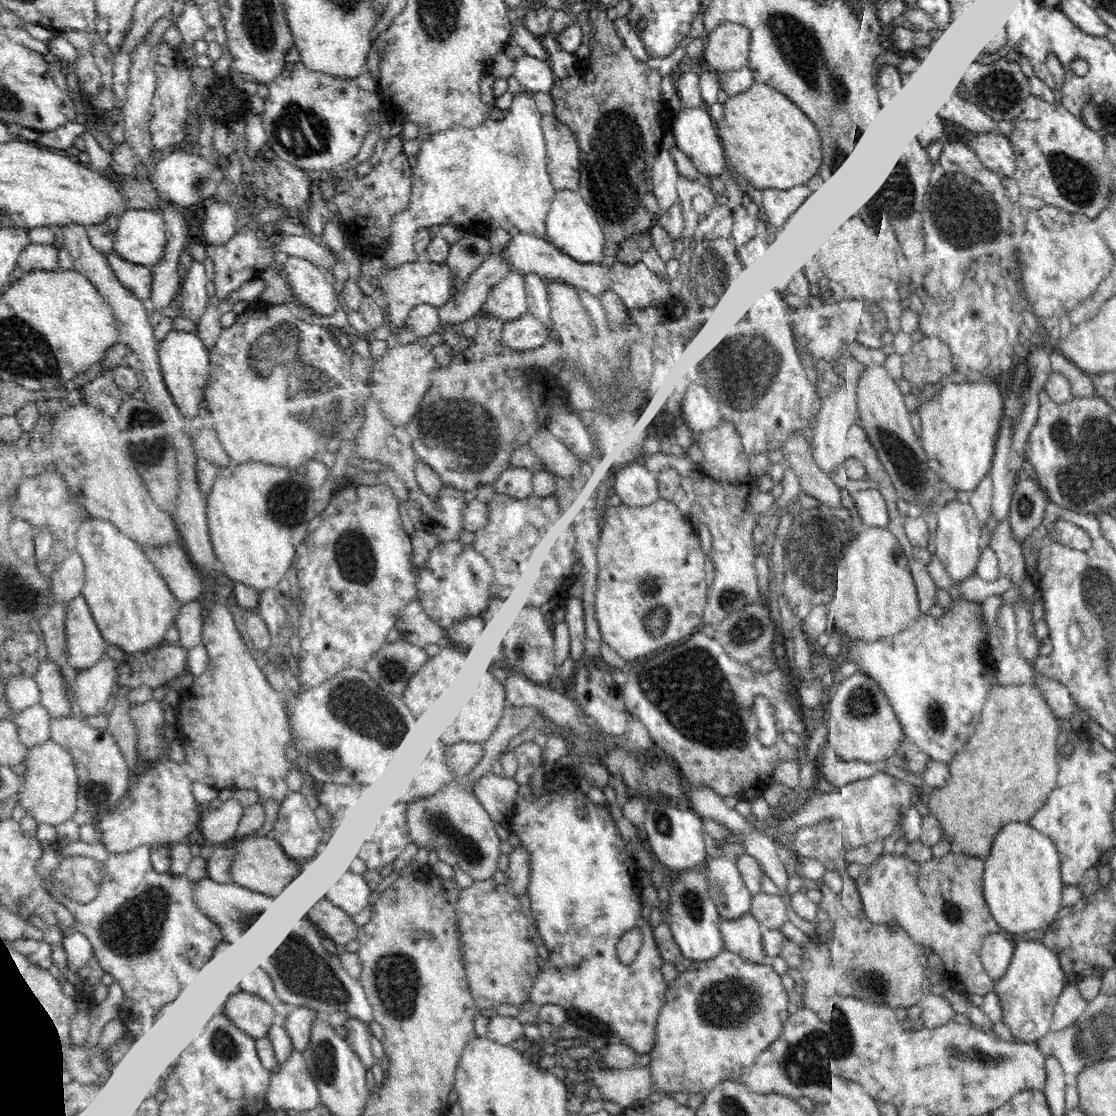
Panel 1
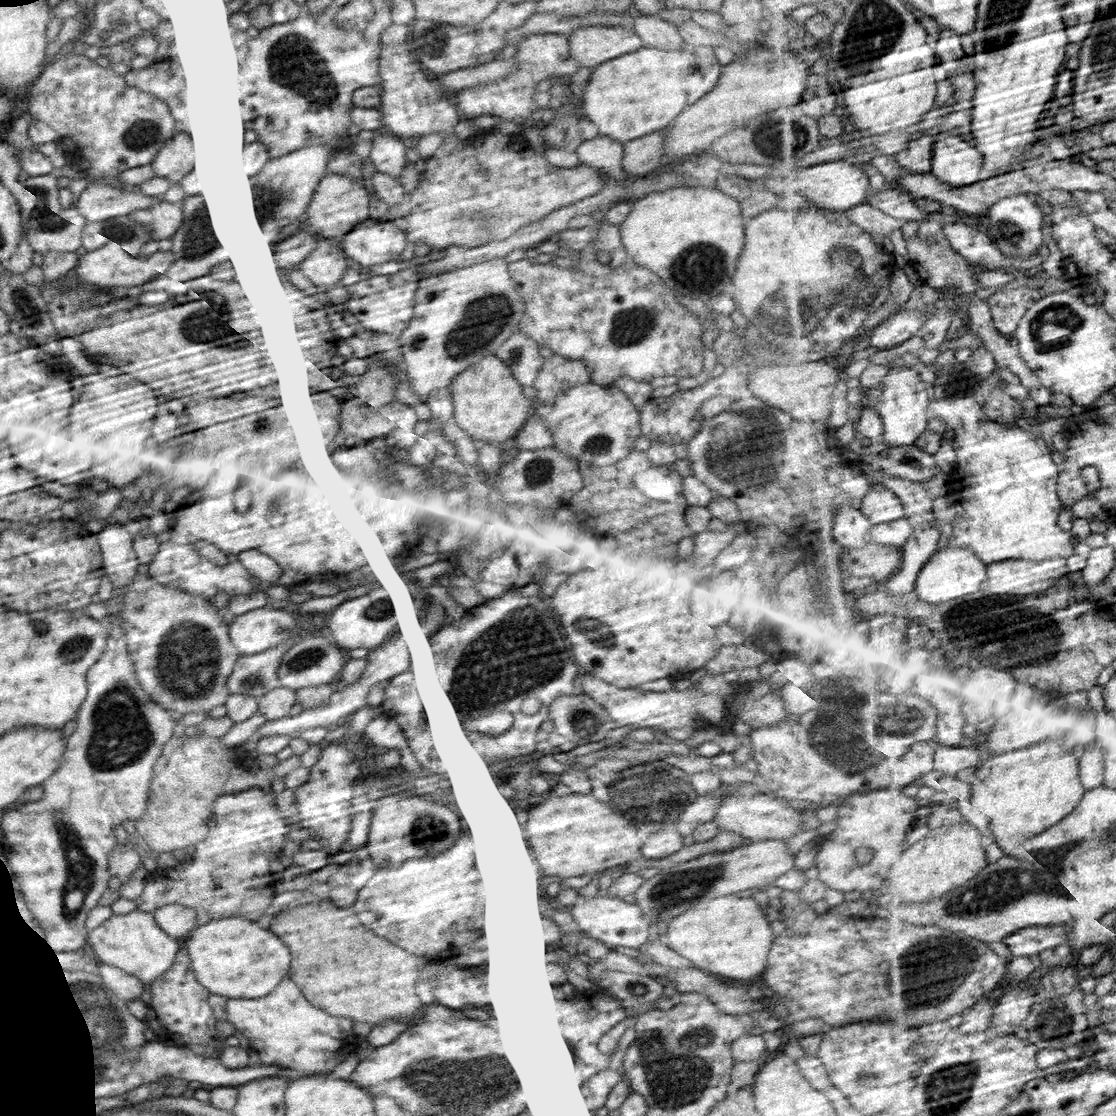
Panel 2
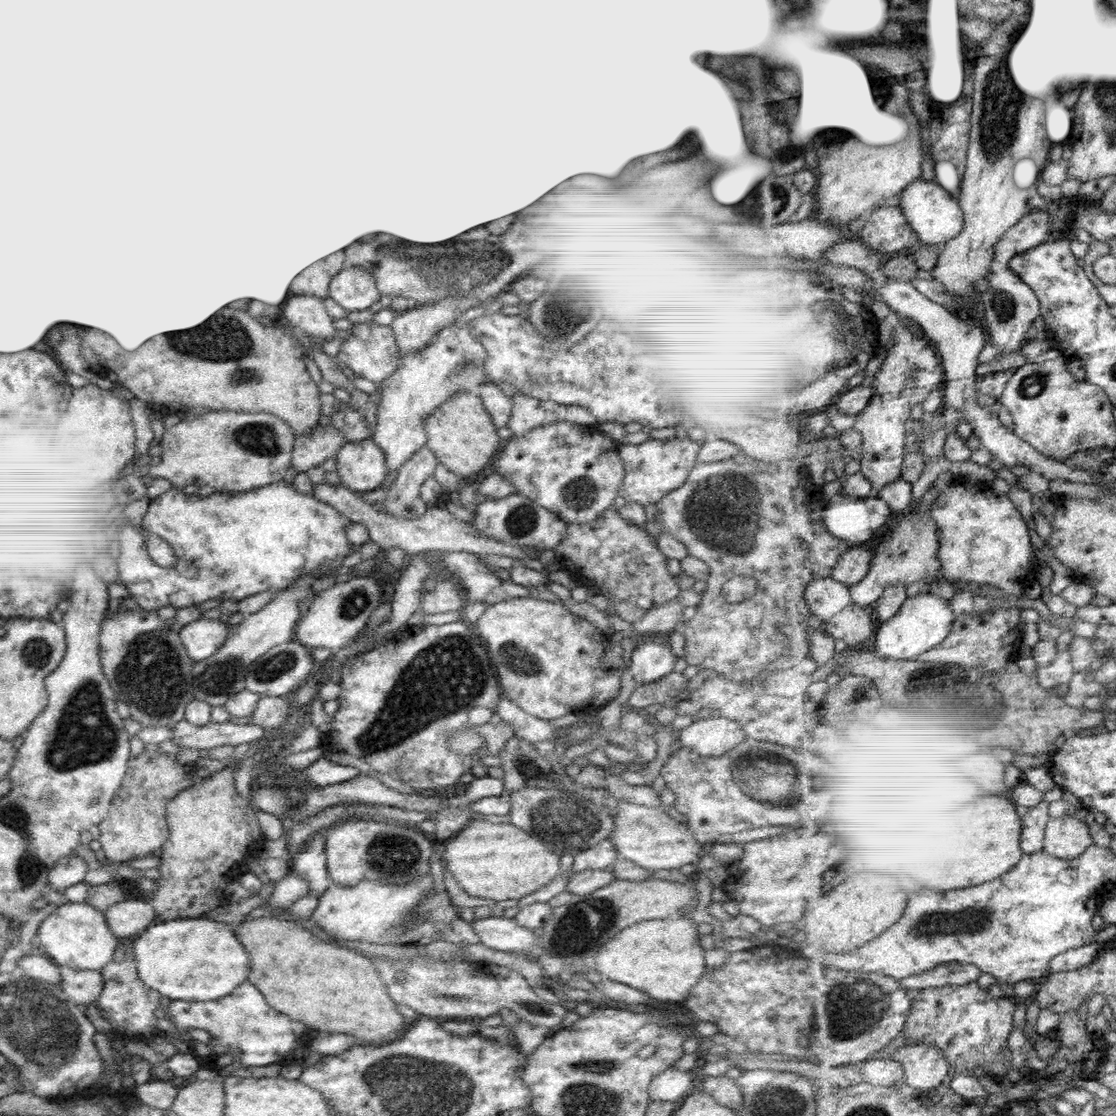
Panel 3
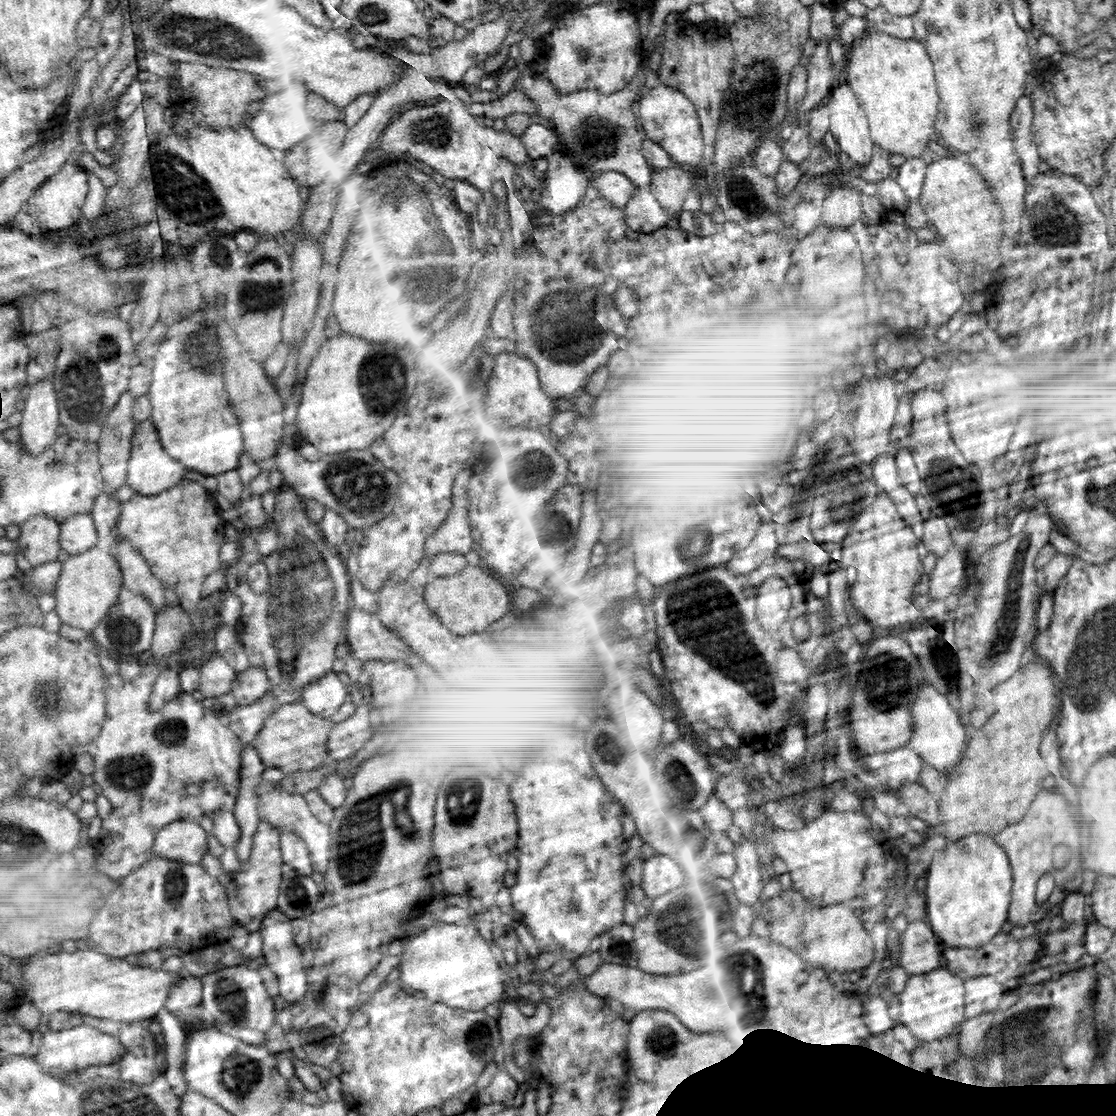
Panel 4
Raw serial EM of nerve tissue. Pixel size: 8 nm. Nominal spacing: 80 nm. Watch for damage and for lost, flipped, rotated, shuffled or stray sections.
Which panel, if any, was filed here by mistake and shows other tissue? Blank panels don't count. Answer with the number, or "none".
none

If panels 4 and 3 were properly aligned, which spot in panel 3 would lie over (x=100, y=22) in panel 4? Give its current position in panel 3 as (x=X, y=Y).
(x=1007, y=18)

